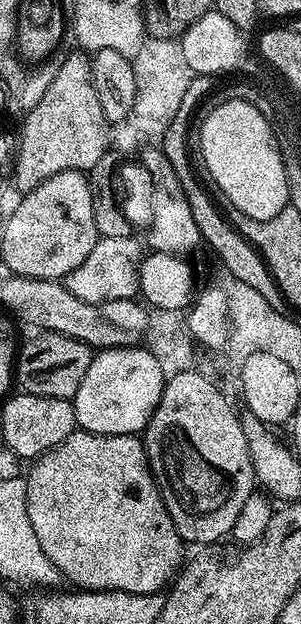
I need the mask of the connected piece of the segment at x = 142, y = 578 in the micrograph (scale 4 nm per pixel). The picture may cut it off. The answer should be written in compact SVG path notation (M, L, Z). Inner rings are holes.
M77 428L76 432L71 433L66 440L60 445L55 445L54 448L48 453L43 453L41 457L35 458L31 462L32 470L27 470L26 480L28 486L26 487L26 495L28 496L28 507L29 507L29 515L30 522L33 523L34 532L38 535L38 540L42 545L42 549L44 549L46 555L49 557L50 561L57 567L59 572L68 580L73 581L73 586L79 587L84 591L111 591L117 589L118 591L122 591L123 593L158 593L161 592L177 576L178 570L181 568L182 560L180 561L180 556L183 555L184 549L186 549L185 542L180 540L180 536L178 535L178 531L174 527L174 523L170 519L170 515L166 511L166 507L164 506L164 501L160 498L160 489L156 486L156 481L152 477L152 469L148 465L148 453L144 450L143 440L139 436L133 435L131 433L127 433L126 435L102 435L101 433L88 433L82 428Z

